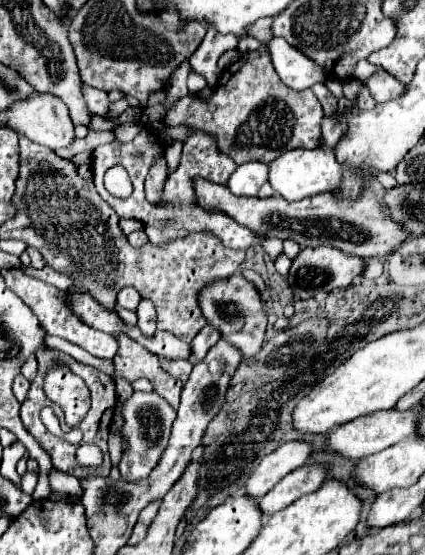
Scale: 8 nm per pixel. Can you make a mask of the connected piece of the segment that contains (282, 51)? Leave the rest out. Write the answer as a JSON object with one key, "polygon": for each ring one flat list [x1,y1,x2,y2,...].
{"polygon":[[273,37,267,43,267,47,269,47,277,75,281,77,281,81,287,87,291,87,295,91,303,91,303,89,309,89,315,83,327,79,323,69,319,69,319,65,315,65,315,61,311,61,307,55,299,53,283,37]]}

